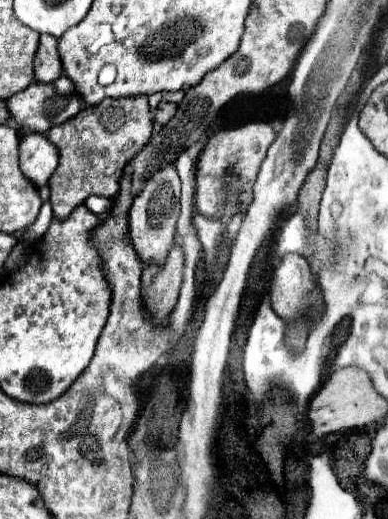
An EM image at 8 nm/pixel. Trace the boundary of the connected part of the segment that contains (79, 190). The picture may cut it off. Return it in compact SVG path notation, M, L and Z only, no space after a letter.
M136 96L136 98L118 98L110 100L106 98L98 106L86 106L78 116L66 120L64 124L58 124L48 130L48 138L52 144L58 146L60 152L60 164L52 174L52 210L56 218L66 218L78 204L84 204L88 196L108 196L114 198L120 190L120 178L126 168L126 164L148 144L152 134L152 118L148 108L148 96Z

